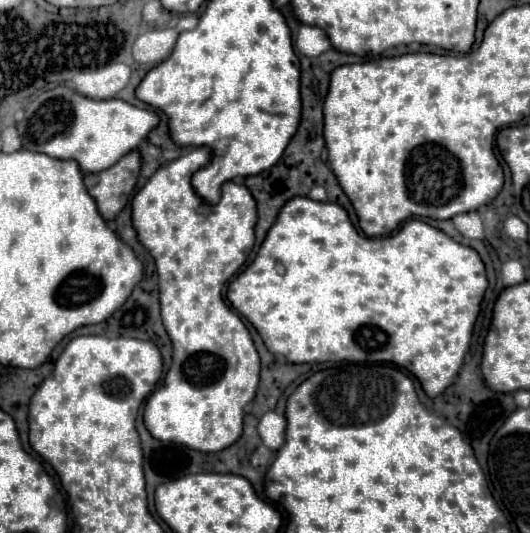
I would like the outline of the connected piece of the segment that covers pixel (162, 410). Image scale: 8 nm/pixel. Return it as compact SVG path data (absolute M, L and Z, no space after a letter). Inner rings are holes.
M192 147L184 157L162 165L132 201L132 221L142 245L152 253L158 267L162 321L172 339L174 357L164 381L146 399L144 423L160 441L180 443L204 453L230 447L242 435L244 407L254 399L260 381L260 357L244 321L230 311L222 297L224 285L246 263L254 247L254 227L258 221L256 199L242 183L228 181L221 188L220 203L206 205L194 191L190 175L206 167L212 159L210 147Z

